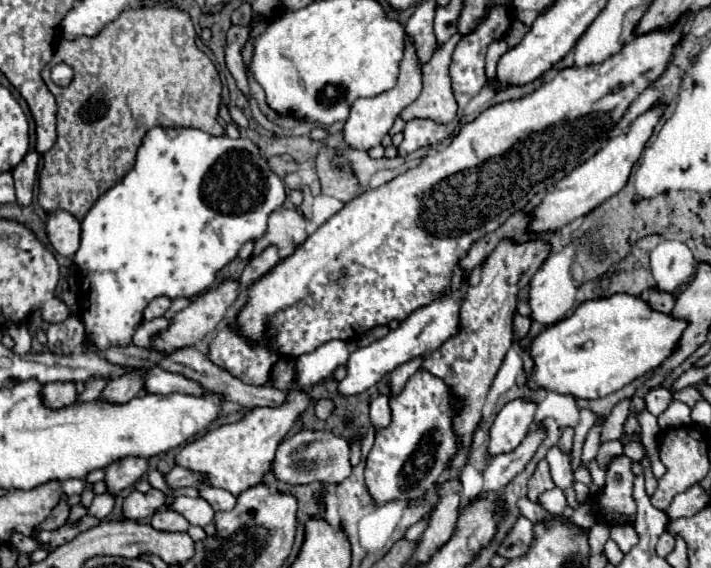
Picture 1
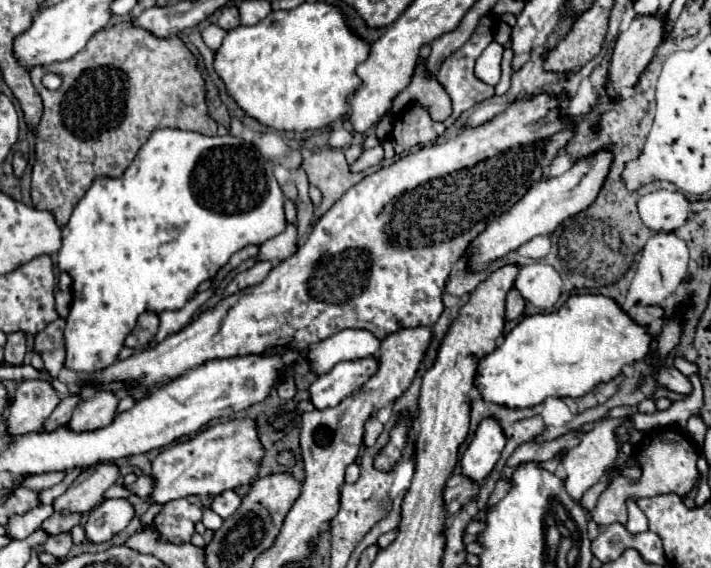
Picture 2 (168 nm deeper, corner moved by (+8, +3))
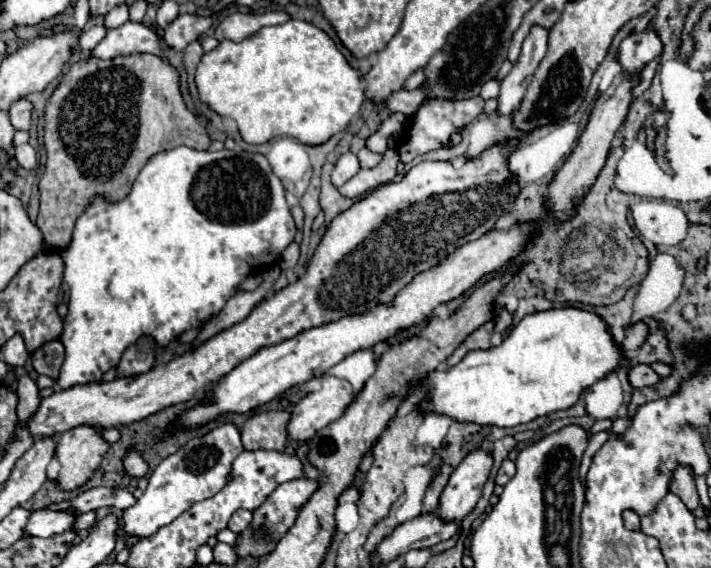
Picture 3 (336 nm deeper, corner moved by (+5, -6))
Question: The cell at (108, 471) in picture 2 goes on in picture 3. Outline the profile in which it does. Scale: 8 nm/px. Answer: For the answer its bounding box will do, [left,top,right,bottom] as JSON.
[24,511,76,537]

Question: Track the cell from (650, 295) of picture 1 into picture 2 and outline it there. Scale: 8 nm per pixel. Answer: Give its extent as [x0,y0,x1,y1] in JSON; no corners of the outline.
[629,304,663,326]

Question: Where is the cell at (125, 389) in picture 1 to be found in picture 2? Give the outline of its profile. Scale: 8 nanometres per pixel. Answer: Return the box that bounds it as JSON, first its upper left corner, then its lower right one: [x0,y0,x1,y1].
[69,390,119,432]

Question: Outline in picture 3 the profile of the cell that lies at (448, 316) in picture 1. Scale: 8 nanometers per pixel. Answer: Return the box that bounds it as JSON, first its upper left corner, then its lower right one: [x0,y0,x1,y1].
[288,375,352,441]

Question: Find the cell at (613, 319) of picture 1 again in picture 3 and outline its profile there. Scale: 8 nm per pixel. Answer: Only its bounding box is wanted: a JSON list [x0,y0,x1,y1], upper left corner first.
[410,307,622,427]

